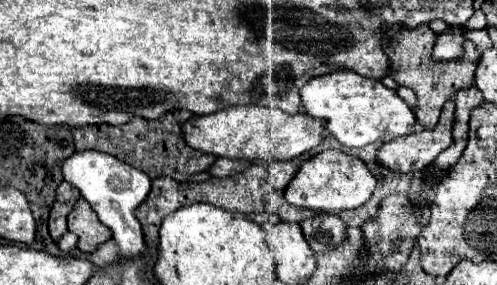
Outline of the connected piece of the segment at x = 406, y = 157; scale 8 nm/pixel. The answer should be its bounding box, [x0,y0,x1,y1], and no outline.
[376,100,454,172]

